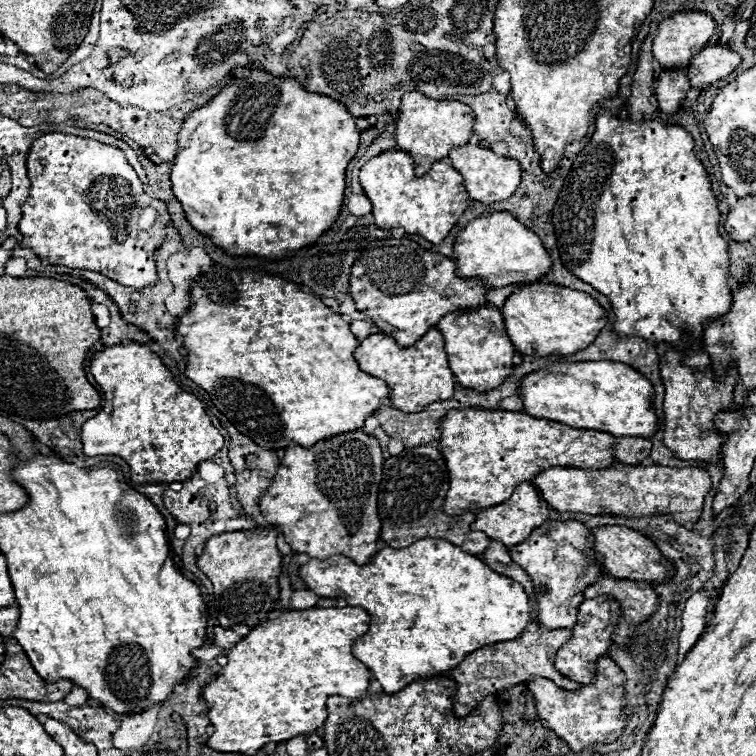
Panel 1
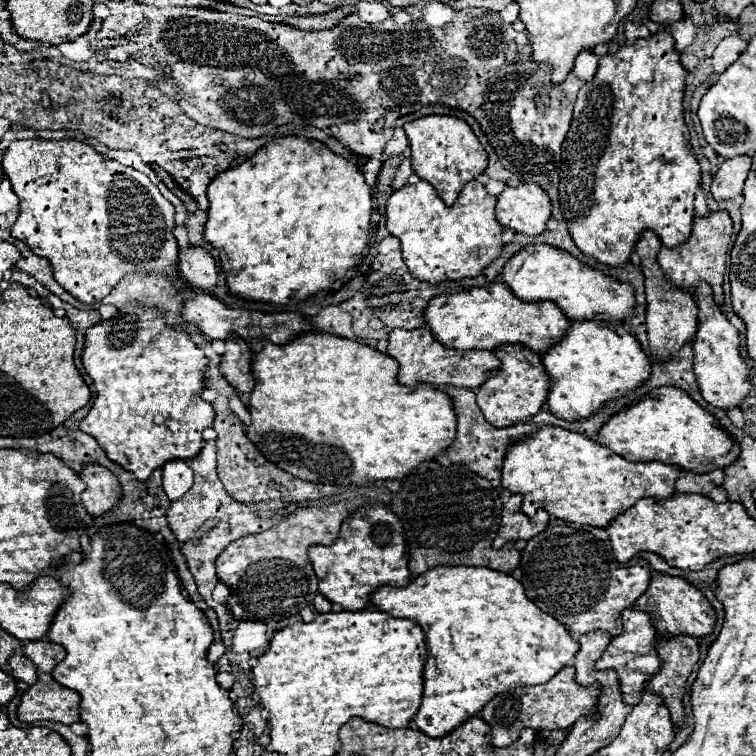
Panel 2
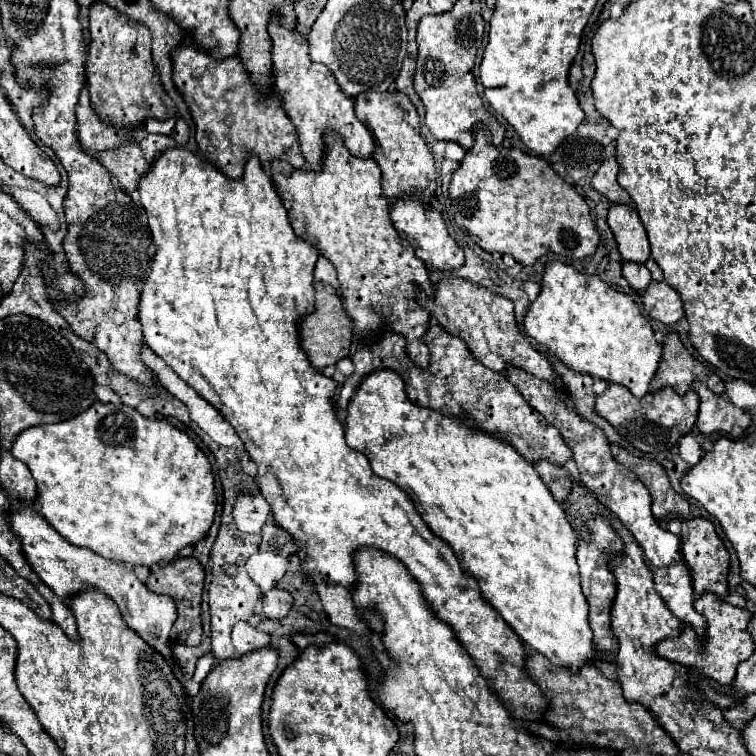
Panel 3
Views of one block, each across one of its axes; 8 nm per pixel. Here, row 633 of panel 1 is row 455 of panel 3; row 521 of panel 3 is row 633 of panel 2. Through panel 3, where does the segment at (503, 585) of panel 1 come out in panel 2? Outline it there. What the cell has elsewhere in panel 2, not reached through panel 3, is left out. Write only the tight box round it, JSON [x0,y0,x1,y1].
[370,566,580,738]

